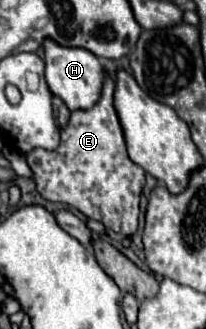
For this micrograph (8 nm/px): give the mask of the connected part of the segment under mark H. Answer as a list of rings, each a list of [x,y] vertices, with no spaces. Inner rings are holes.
[[[46,38],[42,42],[44,48],[44,62],[46,62],[46,82],[52,90],[52,94],[60,96],[70,110],[86,110],[94,106],[94,102],[100,98],[102,90],[102,64],[100,60],[90,54],[90,50],[82,48],[68,48],[60,46],[52,38]]]

